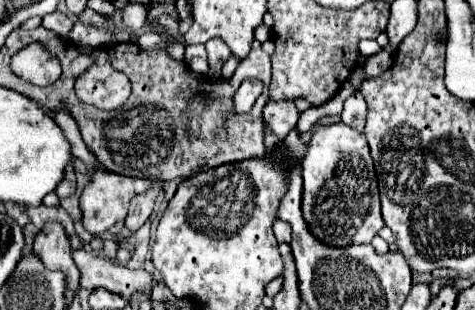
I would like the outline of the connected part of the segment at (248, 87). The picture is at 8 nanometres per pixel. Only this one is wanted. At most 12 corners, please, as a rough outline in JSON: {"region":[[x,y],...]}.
{"region":[[244,79],[234,95],[235,113],[252,109],[262,91],[258,81]]}

